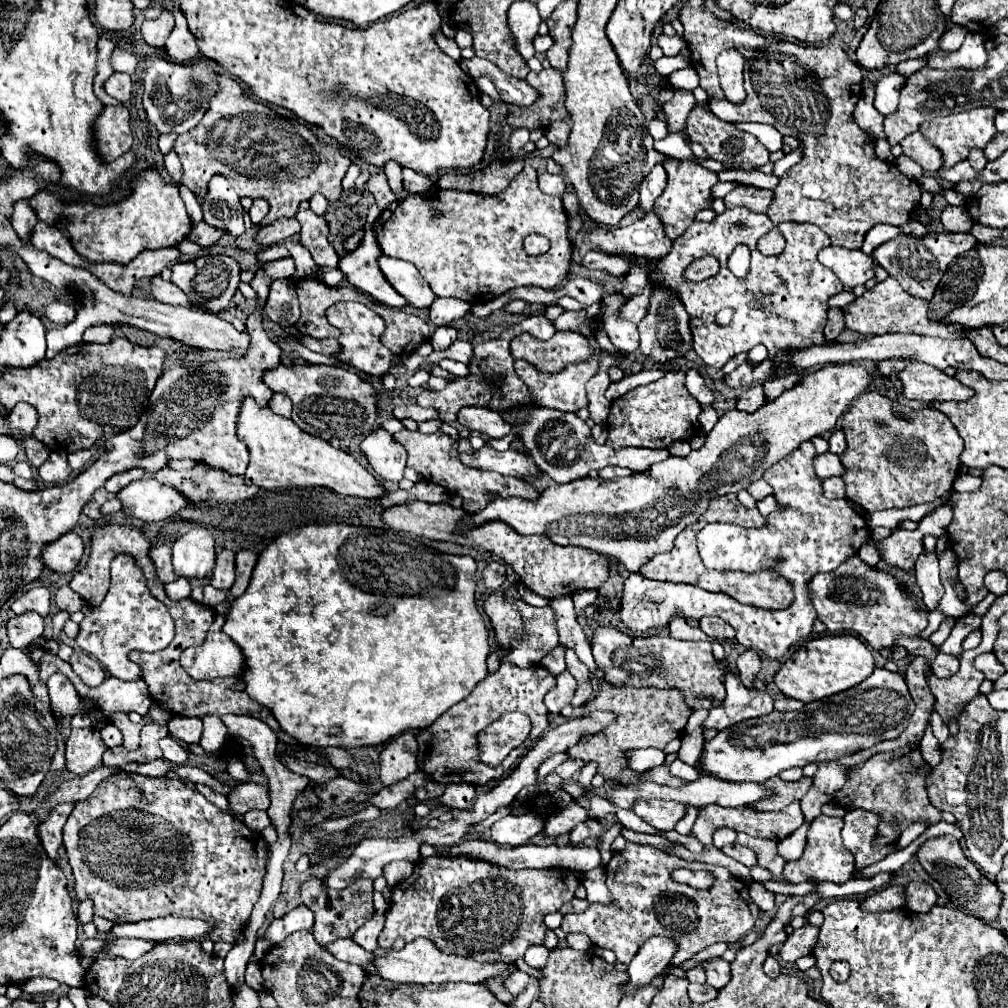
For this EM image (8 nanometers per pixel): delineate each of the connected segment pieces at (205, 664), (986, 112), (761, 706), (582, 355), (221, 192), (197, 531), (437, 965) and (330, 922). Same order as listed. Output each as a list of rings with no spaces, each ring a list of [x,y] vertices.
[[[215,622],[201,646],[185,648],[181,652],[181,666],[195,680],[237,676],[243,670],[243,654],[239,646],[221,632],[219,622]]]
[[[973,108],[967,112],[959,112],[959,114],[945,114],[929,120],[927,124],[921,124],[919,132],[931,144],[935,144],[935,148],[939,148],[939,152],[943,156],[943,168],[951,168],[967,158],[967,148],[973,148],[973,146],[985,148],[987,142],[991,142],[995,138],[995,134],[997,134],[995,114],[997,114],[997,108]]]
[[[731,672],[727,674],[725,680],[727,688],[727,698],[719,708],[709,710],[709,716],[703,724],[703,728],[715,728],[723,730],[729,728],[731,724],[739,724],[749,718],[765,716],[773,710],[773,698],[767,692],[757,692],[757,690],[747,690],[737,676]]]
[[[557,332],[549,340],[535,340],[533,336],[515,336],[511,340],[511,356],[515,360],[527,360],[539,372],[555,374],[567,364],[581,364],[595,356],[589,338],[579,332]]]
[[[215,176],[209,184],[209,194],[203,200],[205,222],[223,228],[231,236],[239,238],[245,232],[243,224],[243,206],[239,196],[235,196],[233,188],[223,176]]]
[[[191,528],[173,544],[173,568],[187,580],[203,580],[215,568],[215,540],[205,528]]]
[[[419,938],[409,942],[403,950],[395,952],[387,952],[385,958],[375,958],[375,964],[379,968],[381,978],[385,980],[393,980],[399,984],[441,984],[441,982],[485,982],[489,978],[501,976],[507,970],[511,970],[511,964],[503,964],[503,962],[477,962],[471,960],[469,956],[457,956],[457,954],[445,954],[439,948],[435,948],[435,944],[431,940]]]
[[[309,876],[301,886],[299,886],[299,898],[301,904],[305,904],[309,910],[315,914],[315,924],[313,924],[313,936],[317,944],[331,944],[339,938],[351,938],[357,928],[361,928],[367,918],[375,914],[373,908],[373,880],[355,880],[343,890],[333,890],[333,888],[323,888],[325,878]]]

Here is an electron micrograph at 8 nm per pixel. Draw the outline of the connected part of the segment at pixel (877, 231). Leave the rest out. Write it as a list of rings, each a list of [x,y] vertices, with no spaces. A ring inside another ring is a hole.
[[[877,224],[875,228],[871,228],[871,232],[867,232],[861,250],[863,250],[865,254],[871,254],[879,244],[883,244],[883,242],[887,242],[887,240],[893,240],[893,238],[899,236],[899,234],[901,234],[901,228],[899,228],[899,226]]]

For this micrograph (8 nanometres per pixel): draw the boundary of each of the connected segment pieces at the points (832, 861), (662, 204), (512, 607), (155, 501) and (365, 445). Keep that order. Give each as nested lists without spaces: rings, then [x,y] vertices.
[[[827,816],[815,818],[809,826],[807,846],[805,846],[803,856],[795,862],[787,862],[785,868],[783,868],[783,876],[793,884],[805,882],[809,878],[831,880],[831,882],[847,882],[851,878],[853,870],[855,870],[855,856],[851,856],[851,852],[847,852],[847,848],[843,846],[841,828],[843,828],[843,818],[827,818]]]
[[[671,158],[671,160],[663,162],[663,166],[667,168],[669,180],[667,180],[665,192],[655,202],[655,214],[663,222],[665,236],[669,240],[677,240],[687,230],[687,226],[693,222],[695,214],[699,210],[705,210],[705,208],[711,206],[709,196],[711,196],[711,186],[717,182],[717,174],[715,172],[709,172],[703,166],[699,166],[695,162],[689,162],[689,160],[683,160],[681,162],[681,160]]]
[[[491,594],[485,600],[485,614],[493,624],[499,650],[505,650],[505,656],[501,658],[501,662],[515,664],[519,668],[529,668],[531,664],[539,664],[541,658],[557,646],[555,612],[551,610],[551,606],[535,608],[523,600]]]
[[[141,478],[131,482],[117,494],[117,498],[123,506],[125,516],[147,524],[175,516],[181,508],[187,506],[175,488],[165,486],[155,478]]]
[[[377,428],[375,432],[371,432],[361,442],[361,450],[367,454],[369,464],[383,480],[403,480],[403,472],[407,468],[407,452],[401,444],[393,440],[393,436],[387,430]]]

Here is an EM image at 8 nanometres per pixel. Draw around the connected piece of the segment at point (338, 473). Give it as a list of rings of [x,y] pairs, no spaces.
[[[245,396],[241,404],[237,436],[247,444],[251,454],[245,472],[247,484],[255,484],[259,488],[325,486],[339,494],[361,498],[379,498],[385,494],[385,488],[377,482],[377,478],[365,470],[351,454],[303,432],[293,420],[277,416],[269,406],[255,404],[253,396]]]

